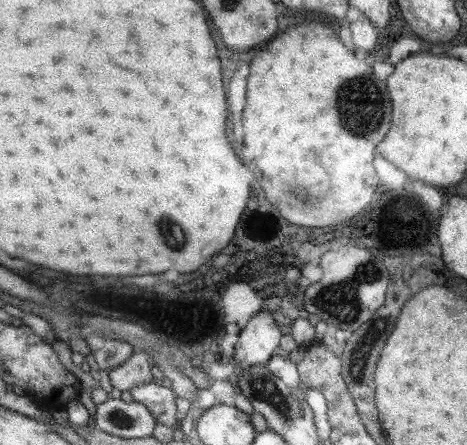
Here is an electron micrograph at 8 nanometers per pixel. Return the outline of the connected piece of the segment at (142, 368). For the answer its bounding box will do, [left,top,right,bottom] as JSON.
[108,351,158,392]

